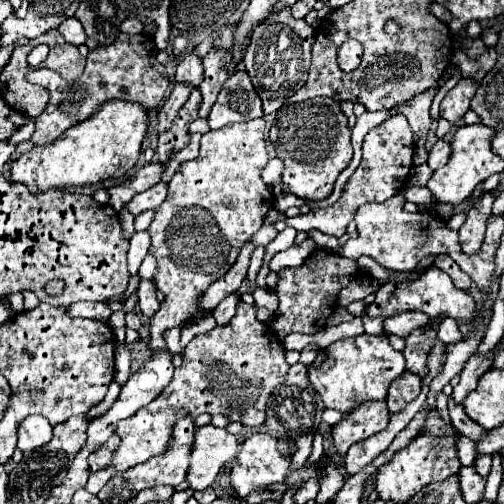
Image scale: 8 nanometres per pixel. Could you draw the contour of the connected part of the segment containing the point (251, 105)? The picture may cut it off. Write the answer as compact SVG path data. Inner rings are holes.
M235 71L223 85L211 113L209 127L221 129L235 121L251 121L263 117L261 99L255 93L247 71Z

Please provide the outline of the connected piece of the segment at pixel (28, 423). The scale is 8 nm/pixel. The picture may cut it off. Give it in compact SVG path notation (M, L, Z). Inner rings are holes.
M31 415L19 425L19 441L17 447L21 451L33 451L43 447L53 437L53 427L43 415Z

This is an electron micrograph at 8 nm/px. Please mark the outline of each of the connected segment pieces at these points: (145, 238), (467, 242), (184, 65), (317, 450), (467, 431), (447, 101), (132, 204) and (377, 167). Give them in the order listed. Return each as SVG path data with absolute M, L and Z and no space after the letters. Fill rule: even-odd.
M147 231L135 233L135 235L131 237L131 249L129 249L127 255L130 276L135 275L135 273L139 271L139 265L141 265L143 257L147 255L149 247L151 247L151 237L149 237Z
M485 193L485 197L481 197L481 201L477 201L477 205L467 211L467 219L459 229L459 245L463 253L475 255L479 251L487 229L487 219L491 215L491 205L493 193Z
M187 51L181 59L181 63L177 65L175 71L175 81L177 83L189 83L193 89L197 89L203 81L203 65L201 59L197 57L195 51Z
M316 433L313 445L312 445L312 452L308 459L308 465L318 461L324 455L324 448L323 448L323 435L320 433Z
M449 401L449 415L451 415L451 423L453 427L461 433L473 439L473 435L487 435L487 431L481 425L475 425L475 421L471 421L465 413L463 413L463 405L455 405L455 401Z
M461 79L441 101L441 117L451 125L459 123L463 115L469 111L469 103L477 91L477 83L473 79Z
M161 181L159 185L147 189L145 193L141 193L141 195L137 195L137 197L133 197L133 199L127 203L127 209L129 209L129 213L139 215L139 213L143 213L143 211L147 211L147 209L159 207L159 205L165 201L165 197L167 197L167 185Z
M393 115L387 121L383 121L381 125L373 127L363 141L363 159L361 165L357 167L357 171L351 175L351 179L347 181L347 187L341 195L341 199L325 209L317 209L311 211L307 215L299 215L299 217L283 217L287 225L295 227L297 231L311 231L317 229L325 235L331 237L341 237L345 235L345 225L355 217L355 211L369 203L369 201L385 201L393 195L397 195L403 185L409 181L411 169L413 169L413 153L415 153L415 145L413 145L413 131L409 127L409 121L405 115Z

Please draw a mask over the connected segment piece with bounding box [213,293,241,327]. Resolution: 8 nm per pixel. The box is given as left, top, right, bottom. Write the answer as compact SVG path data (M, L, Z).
M231 293L229 297L225 297L225 299L223 299L215 309L213 309L213 317L215 317L215 321L217 321L219 327L227 325L227 323L235 317L235 313L237 313L235 309L237 309L239 301L241 301L239 293Z

